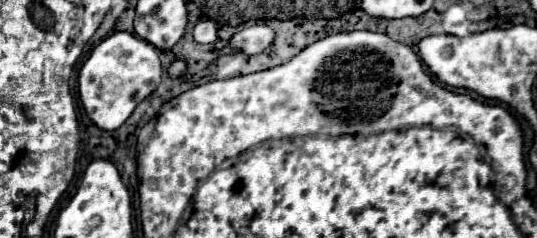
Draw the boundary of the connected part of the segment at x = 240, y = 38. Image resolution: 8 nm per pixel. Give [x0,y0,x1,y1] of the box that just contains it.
[229,26,275,56]

